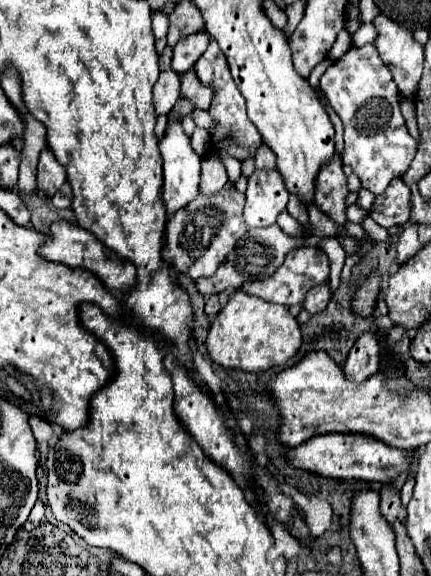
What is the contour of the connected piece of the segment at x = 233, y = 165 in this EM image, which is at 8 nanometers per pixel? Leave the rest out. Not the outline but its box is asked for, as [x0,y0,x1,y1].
[225,155,241,181]

